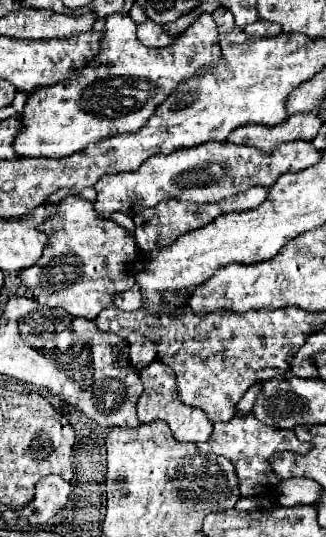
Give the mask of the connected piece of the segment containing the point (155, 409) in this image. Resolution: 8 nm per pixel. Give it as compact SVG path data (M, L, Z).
M154 360L144 370L140 370L140 378L144 384L144 392L138 400L138 420L142 424L164 420L168 422L174 438L186 440L186 442L208 442L214 424L208 416L204 416L202 410L196 410L194 406L184 406L184 402L180 402L180 396L176 390L176 376L174 376L174 370L170 370L170 366L166 366L160 360Z

